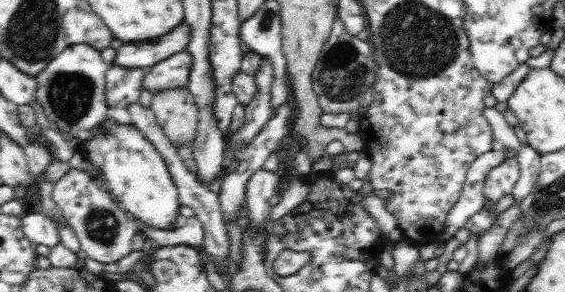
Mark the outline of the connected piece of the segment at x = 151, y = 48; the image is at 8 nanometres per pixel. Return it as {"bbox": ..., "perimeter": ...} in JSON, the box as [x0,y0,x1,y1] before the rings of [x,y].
{"bbox":[111,22,189,70],"perimeter":[[[183,22],[160,39],[125,43],[117,49],[117,56],[111,66],[130,70],[139,70],[139,68],[147,70],[159,61],[168,60],[171,56],[185,50],[188,40],[189,27]]]}

